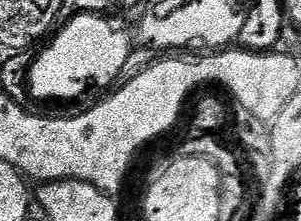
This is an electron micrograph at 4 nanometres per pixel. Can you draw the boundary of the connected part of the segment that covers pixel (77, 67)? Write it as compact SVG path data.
M93 17L76 19L66 31L53 36L51 48L32 72L32 90L39 97L81 97L88 91L88 85L109 88L134 48L126 32Z

